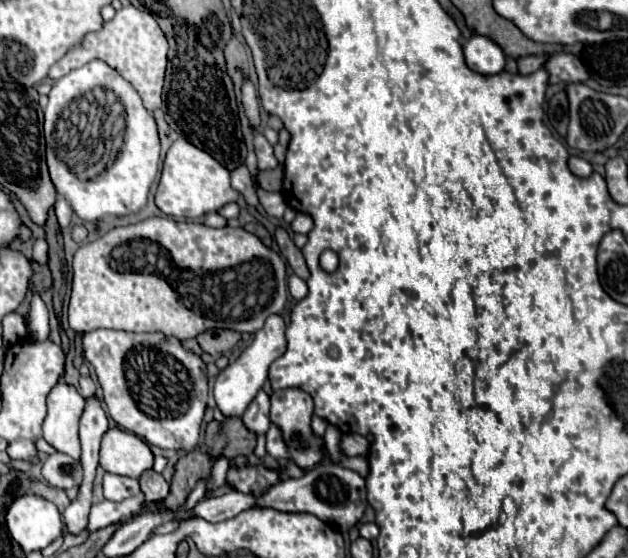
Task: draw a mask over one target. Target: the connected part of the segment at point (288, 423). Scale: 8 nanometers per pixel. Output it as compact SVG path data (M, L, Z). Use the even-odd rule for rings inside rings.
M283 389L271 393L271 421L281 427L285 443L289 447L289 457L303 469L313 469L317 463L325 459L325 451L321 449L323 441L311 433L311 417L313 417L313 399L303 389Z

